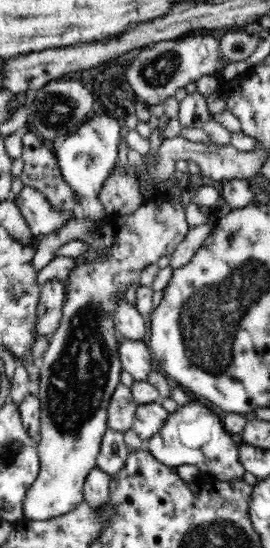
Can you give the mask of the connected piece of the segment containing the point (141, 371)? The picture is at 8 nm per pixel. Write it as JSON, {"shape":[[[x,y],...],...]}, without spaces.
{"shape":[[[117,333],[122,370],[133,376],[135,381],[147,381],[152,370],[152,354],[144,341],[131,341]]]}

